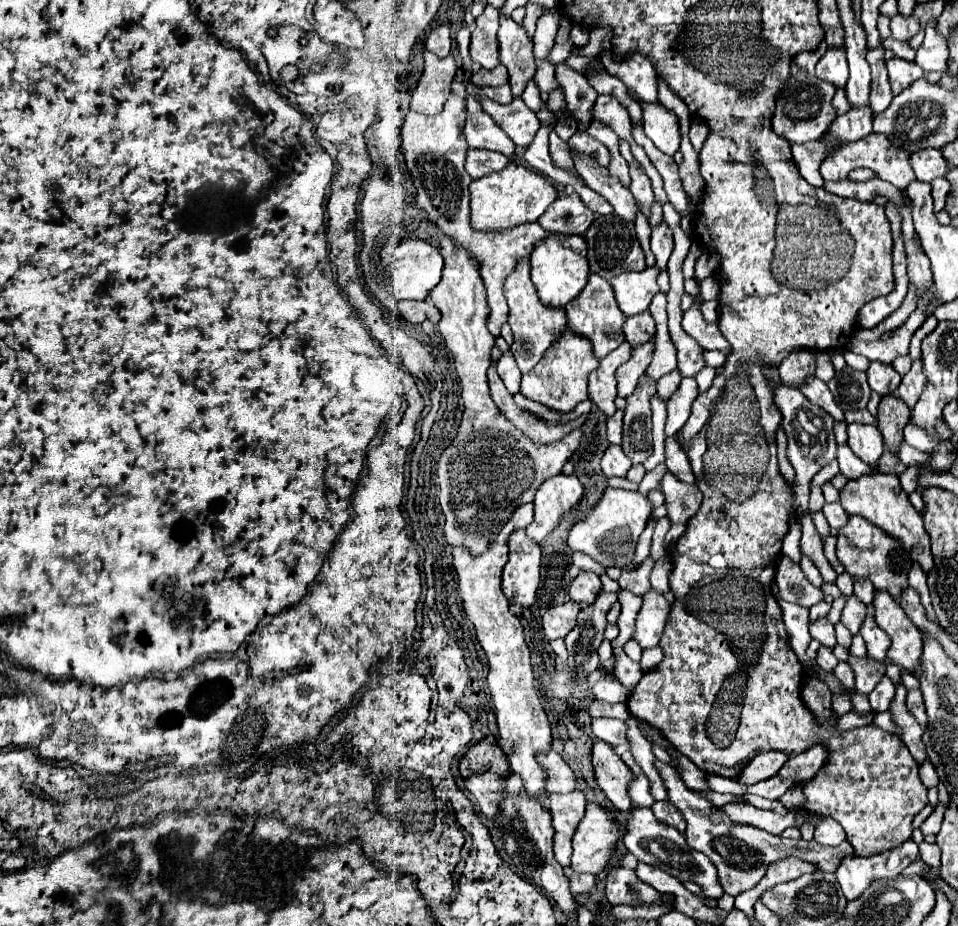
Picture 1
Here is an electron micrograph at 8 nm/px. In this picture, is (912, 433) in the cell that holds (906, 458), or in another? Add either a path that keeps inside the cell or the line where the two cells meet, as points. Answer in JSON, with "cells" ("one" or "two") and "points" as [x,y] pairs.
{"cells":"two","points":[[904,441],[907,444],[909,444],[909,446],[912,446],[913,448],[922,450],[923,452],[927,453]]}

